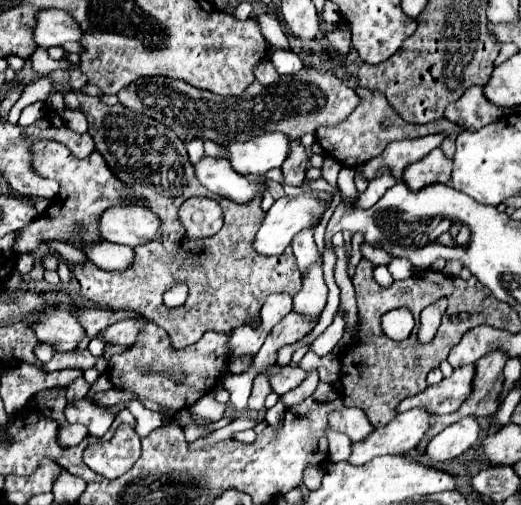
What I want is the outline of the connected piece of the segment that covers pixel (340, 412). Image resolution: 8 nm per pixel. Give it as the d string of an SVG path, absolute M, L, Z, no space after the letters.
M336 409L328 415L328 423L332 429L346 433L350 437L350 441L360 441L364 437L368 437L368 433L372 433L372 425L368 425L364 411L362 409Z

